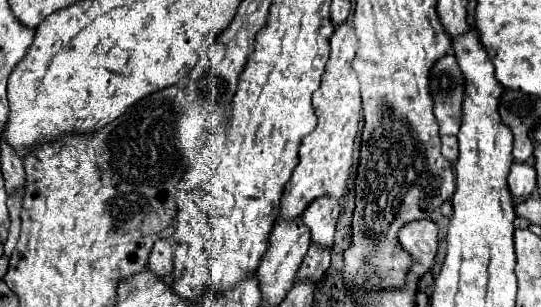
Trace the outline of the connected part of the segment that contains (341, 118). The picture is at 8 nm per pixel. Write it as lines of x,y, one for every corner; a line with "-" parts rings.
339,25
331,37
331,55
321,79
319,89
313,93
313,109
317,115
317,127
309,133
299,147
299,165
293,171
293,177
285,185
277,221
291,221
303,215
311,201
319,197
341,199
345,185
349,181
349,169
353,163
353,143
357,127
361,121
361,95
359,79
351,67
351,61
357,51
357,35
351,25

